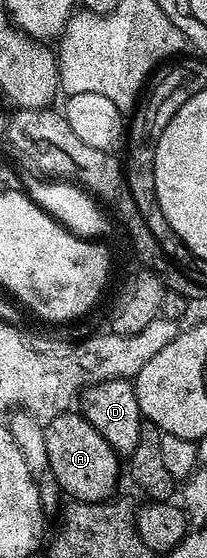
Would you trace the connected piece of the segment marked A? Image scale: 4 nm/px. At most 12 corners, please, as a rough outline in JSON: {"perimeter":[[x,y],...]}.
{"perimeter":[[83,414],[45,426],[50,469],[65,496],[113,498],[122,463]]}

